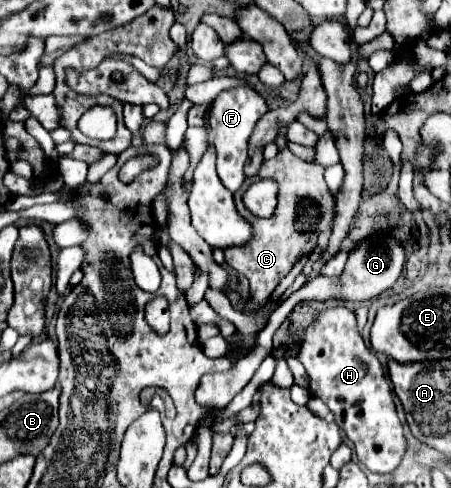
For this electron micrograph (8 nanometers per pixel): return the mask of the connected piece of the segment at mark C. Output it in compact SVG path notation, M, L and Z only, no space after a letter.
M281 149L277 153L275 159L265 161L261 171L259 171L259 179L273 179L279 185L279 193L277 193L277 207L273 211L273 215L269 219L261 219L255 217L253 213L249 213L243 205L243 191L257 181L255 179L247 179L245 185L235 193L235 203L239 213L251 221L253 225L253 239L243 247L243 251L225 251L225 261L229 267L237 269L241 275L245 275L249 279L251 285L251 299L245 307L245 311L257 309L263 303L269 301L269 295L273 293L273 289L279 285L279 281L291 271L291 267L301 259L301 257L309 257L315 247L317 247L317 233L301 233L297 231L297 209L299 205L303 205L303 201L313 201L319 211L323 221L319 223L319 233L329 229L333 223L333 213L335 213L335 197L331 195L325 177L323 177L323 165L317 163L307 163L303 159L297 159L289 149Z

